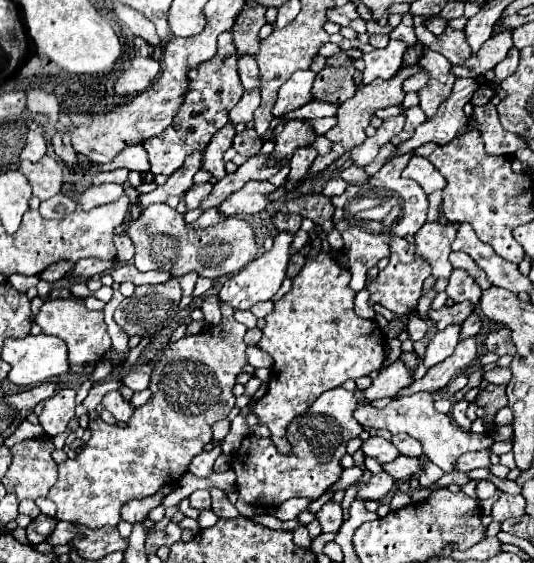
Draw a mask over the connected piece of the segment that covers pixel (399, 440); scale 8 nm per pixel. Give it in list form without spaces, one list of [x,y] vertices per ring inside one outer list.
[[[395,434],[395,436],[391,438],[391,442],[393,442],[393,444],[397,446],[397,450],[399,450],[401,454],[405,454],[405,456],[415,456],[415,454],[407,454],[407,452],[417,452],[417,458],[423,456],[421,444],[419,444],[415,438],[411,438],[409,434]]]

